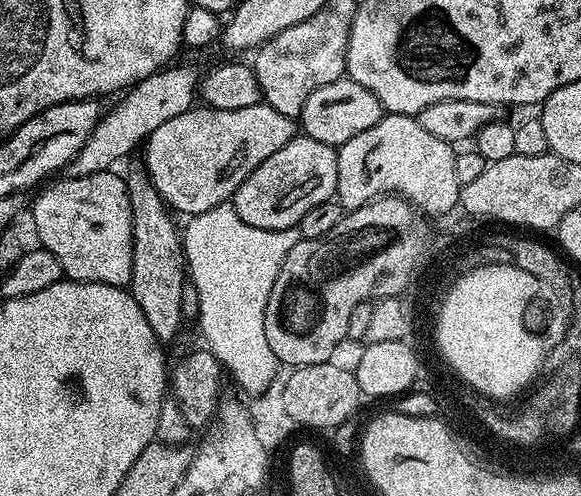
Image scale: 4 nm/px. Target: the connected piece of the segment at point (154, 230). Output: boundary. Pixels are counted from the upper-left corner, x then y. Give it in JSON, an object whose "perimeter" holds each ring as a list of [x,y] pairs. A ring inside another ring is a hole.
{"perimeter":[[[138,166],[125,177],[128,202],[132,206],[132,278],[128,291],[144,310],[152,334],[169,342],[182,324],[182,291],[188,288],[186,251],[182,249],[180,228],[174,225],[175,217],[168,211],[160,194],[152,186],[145,167]]]}

